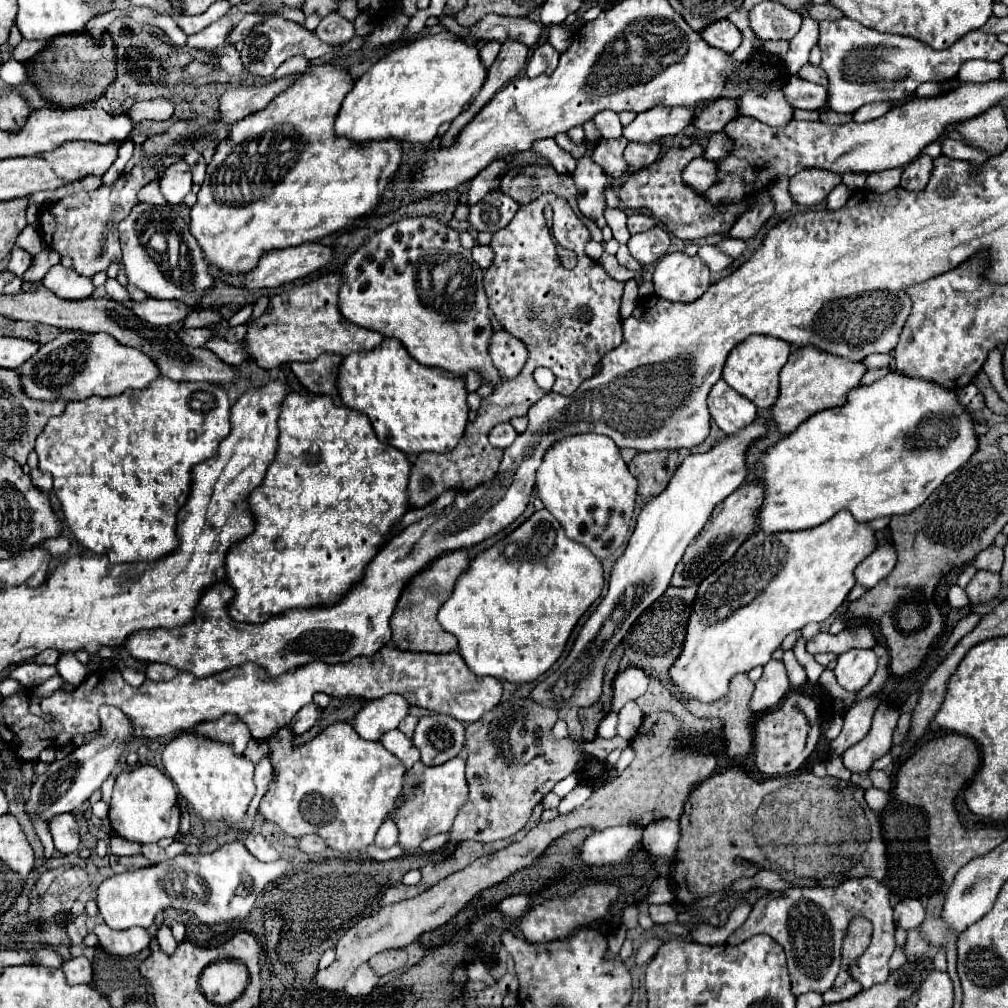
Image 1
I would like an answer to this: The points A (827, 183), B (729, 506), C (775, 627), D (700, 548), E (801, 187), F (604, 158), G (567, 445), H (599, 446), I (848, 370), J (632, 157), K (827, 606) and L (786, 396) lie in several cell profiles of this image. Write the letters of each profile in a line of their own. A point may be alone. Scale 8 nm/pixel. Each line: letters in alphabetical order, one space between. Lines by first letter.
A E
B D
C K
F
G H
I L
J

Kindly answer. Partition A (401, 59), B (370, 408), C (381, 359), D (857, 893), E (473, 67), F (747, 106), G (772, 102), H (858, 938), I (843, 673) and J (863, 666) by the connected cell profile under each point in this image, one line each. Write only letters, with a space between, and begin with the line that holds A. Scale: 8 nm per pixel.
A E
B C
D
F G
H
I J

